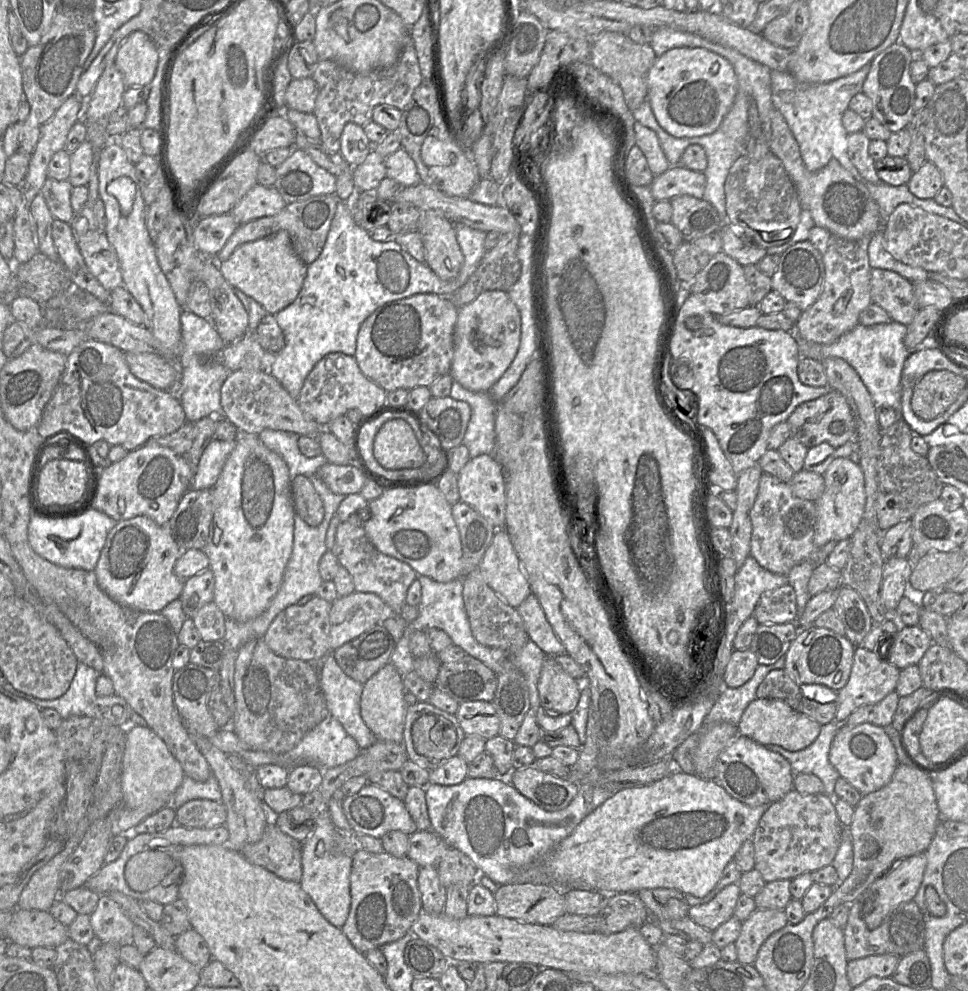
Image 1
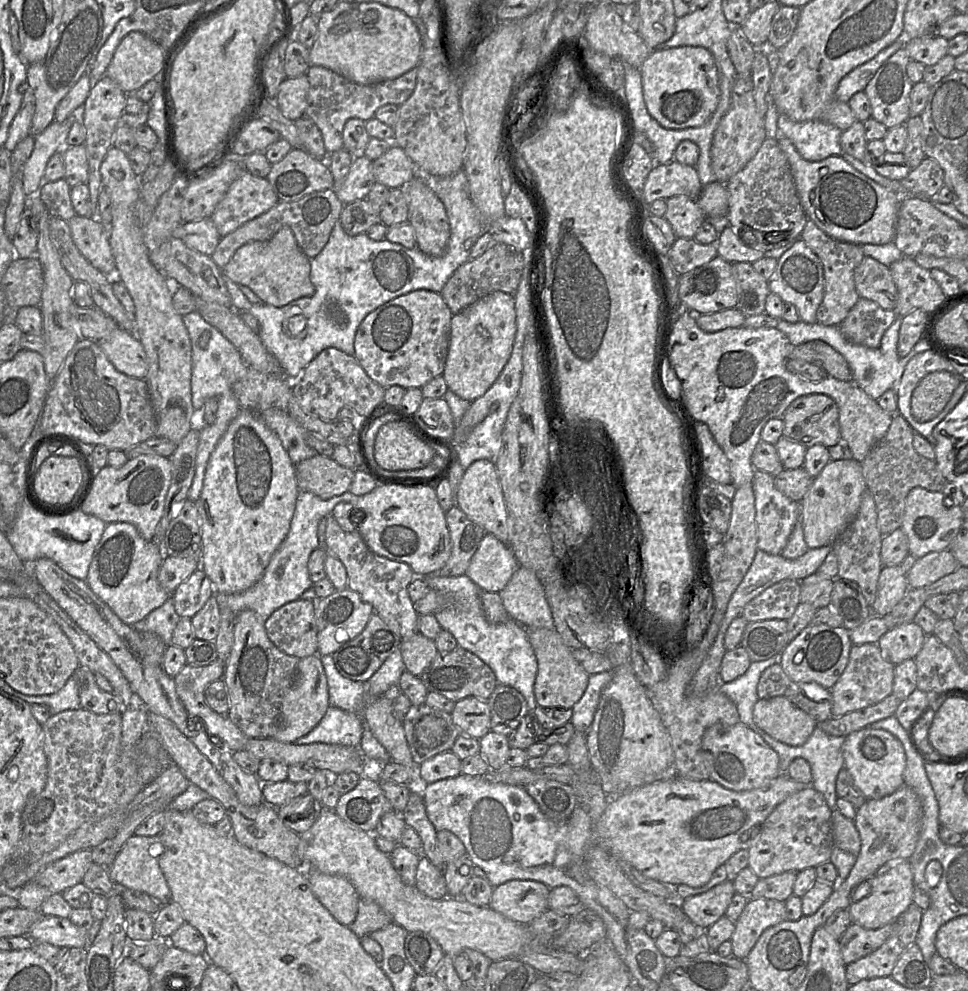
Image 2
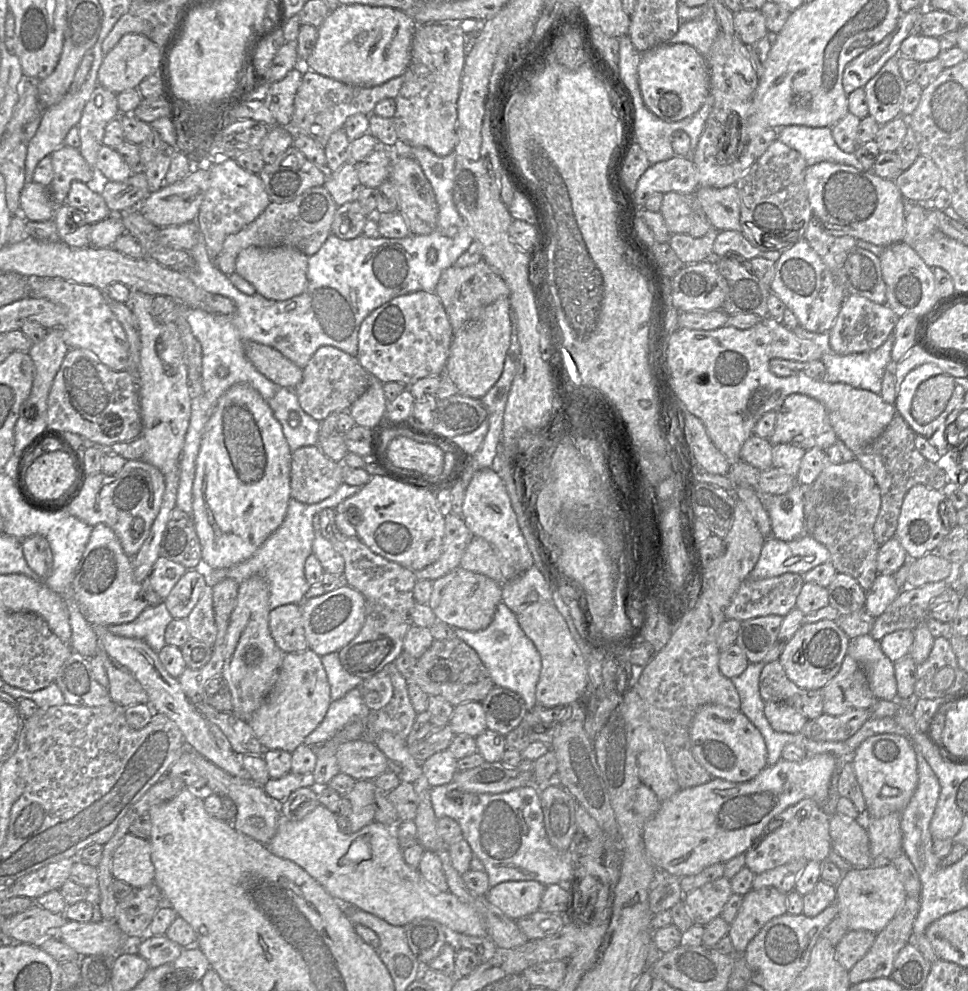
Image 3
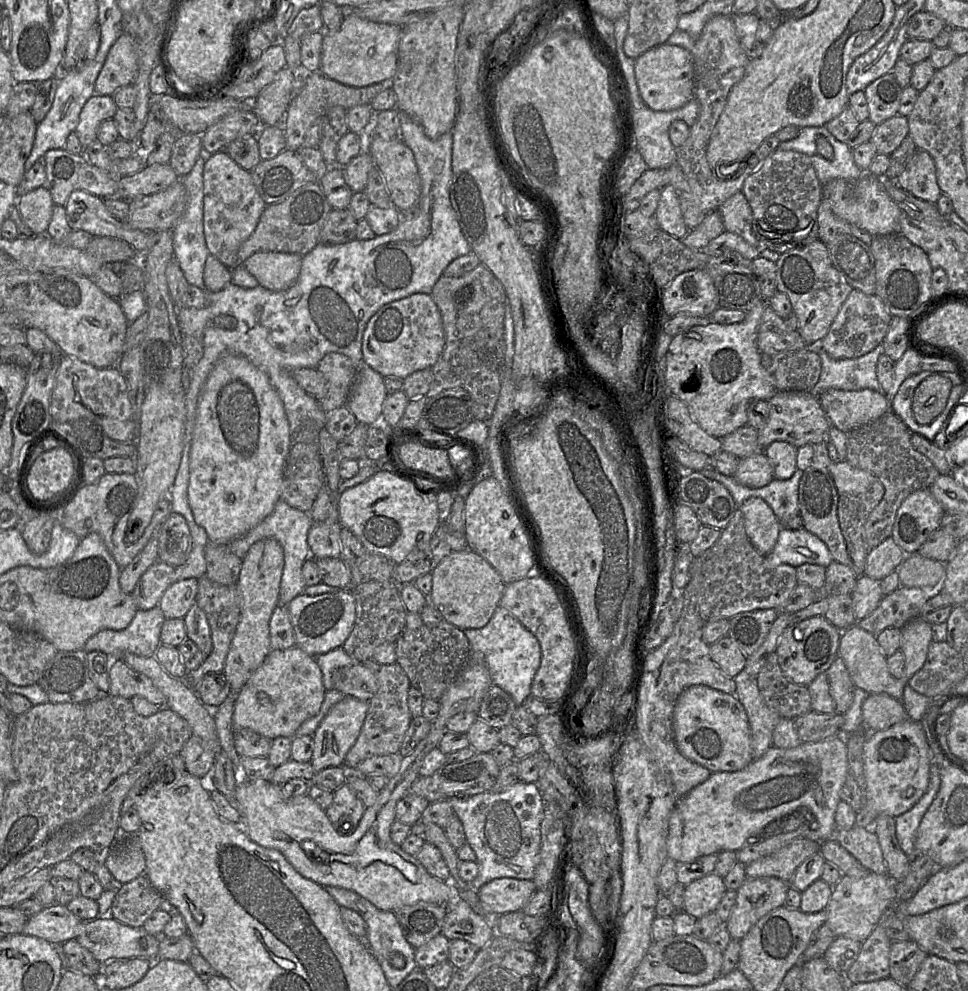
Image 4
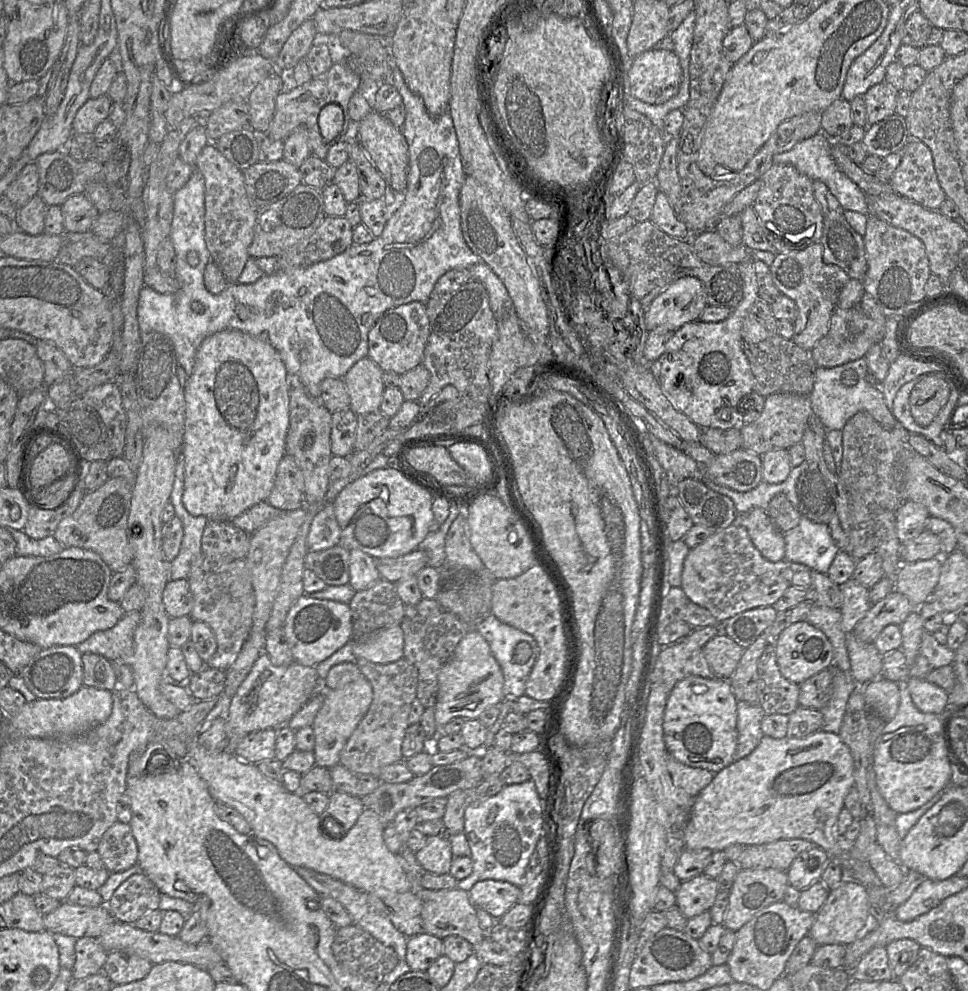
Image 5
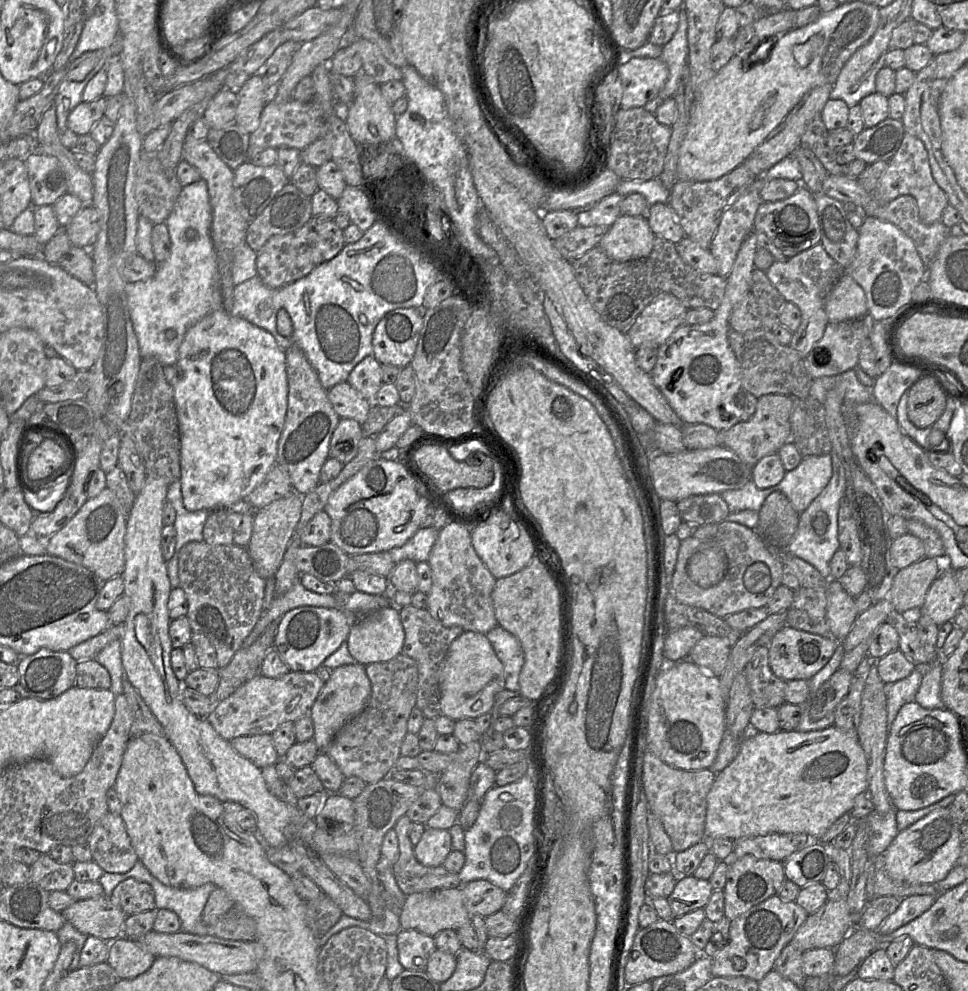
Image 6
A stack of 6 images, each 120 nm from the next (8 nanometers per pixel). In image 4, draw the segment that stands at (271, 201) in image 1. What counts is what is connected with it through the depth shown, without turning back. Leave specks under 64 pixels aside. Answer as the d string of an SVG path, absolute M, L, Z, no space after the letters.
M224 150L206 155L203 194L203 229L209 254L233 270L242 265L238 250L255 230L267 204L259 195L250 172L240 167Z

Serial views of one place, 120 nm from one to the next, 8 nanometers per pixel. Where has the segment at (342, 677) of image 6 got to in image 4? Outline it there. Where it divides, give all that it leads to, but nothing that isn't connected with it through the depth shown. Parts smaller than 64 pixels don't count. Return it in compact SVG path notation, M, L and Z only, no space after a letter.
M345 696L344 699L330 708L312 735L313 753L310 764L314 773L328 767L340 767L344 764L346 754L360 734L368 706L369 701L359 700L352 696Z

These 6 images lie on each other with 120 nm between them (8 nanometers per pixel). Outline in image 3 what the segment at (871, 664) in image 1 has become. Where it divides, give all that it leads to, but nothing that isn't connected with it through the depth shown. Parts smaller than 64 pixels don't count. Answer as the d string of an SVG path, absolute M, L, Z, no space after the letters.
M846 654L839 672L821 688L823 714L840 716L857 709L869 709L878 699L872 693L862 666Z

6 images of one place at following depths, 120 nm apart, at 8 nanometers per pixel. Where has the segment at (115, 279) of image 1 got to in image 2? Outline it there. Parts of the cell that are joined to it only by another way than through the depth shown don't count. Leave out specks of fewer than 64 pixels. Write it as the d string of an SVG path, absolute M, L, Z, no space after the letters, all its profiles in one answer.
M77 214L67 223L81 254L100 272L113 276L115 261L109 243L109 229L97 217Z

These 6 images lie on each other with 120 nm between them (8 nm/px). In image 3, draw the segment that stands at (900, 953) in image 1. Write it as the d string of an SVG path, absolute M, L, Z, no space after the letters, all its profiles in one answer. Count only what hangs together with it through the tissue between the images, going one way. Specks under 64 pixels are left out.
M848 930L835 947L838 962L849 971L871 948L876 934L867 930Z

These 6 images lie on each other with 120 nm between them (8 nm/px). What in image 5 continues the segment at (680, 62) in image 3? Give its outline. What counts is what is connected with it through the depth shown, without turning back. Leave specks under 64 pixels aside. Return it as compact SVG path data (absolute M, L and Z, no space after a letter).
M650 49L635 57L627 75L631 95L652 105L673 98L683 79L676 53L661 49Z

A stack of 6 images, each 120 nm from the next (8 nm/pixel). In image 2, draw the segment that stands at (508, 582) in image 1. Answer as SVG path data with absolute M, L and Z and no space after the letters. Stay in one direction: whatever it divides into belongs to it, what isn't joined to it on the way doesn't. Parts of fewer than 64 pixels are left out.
M487 533L472 556L465 574L481 590L500 592L518 566L510 546Z

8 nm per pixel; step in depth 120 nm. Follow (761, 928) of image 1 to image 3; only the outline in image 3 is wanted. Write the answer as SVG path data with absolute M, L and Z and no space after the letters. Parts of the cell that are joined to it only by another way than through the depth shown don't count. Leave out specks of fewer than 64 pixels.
M774 887L751 889L743 896L738 913L729 925L728 935L735 954L743 954L748 943L771 919L787 913L787 894Z

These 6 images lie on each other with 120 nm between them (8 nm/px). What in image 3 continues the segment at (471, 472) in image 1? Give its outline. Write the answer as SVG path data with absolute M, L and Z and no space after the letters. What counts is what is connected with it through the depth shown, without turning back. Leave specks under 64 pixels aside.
M492 468L474 473L465 490L462 518L474 536L485 539L495 550L503 575L503 581L515 579L534 565L533 557L519 528L506 487Z

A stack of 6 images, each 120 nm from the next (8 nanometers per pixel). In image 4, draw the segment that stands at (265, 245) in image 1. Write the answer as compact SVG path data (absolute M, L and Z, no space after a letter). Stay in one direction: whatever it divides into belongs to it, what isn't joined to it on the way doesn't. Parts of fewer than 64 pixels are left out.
M255 252L242 266L256 278L258 285L271 291L283 291L297 281L302 256L287 252Z

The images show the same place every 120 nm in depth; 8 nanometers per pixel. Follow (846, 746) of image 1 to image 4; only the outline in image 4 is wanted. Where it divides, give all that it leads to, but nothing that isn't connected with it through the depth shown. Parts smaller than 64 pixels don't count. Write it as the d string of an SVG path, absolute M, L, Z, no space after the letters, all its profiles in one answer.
M907 718L886 730L871 733L864 744L863 762L866 779L865 798L862 809L856 814L855 825L870 828L879 815L895 818L909 811L928 788L930 765L932 764L932 751L921 722Z

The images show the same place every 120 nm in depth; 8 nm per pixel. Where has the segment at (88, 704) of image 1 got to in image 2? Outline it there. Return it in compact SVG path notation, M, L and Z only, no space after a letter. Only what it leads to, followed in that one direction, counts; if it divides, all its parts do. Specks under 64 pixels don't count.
M71 676L65 685L56 693L50 695L25 695L13 689L6 683L6 693L18 697L28 704L40 704L46 706L51 715L58 714L65 710L78 710L81 708L78 685L76 680Z

